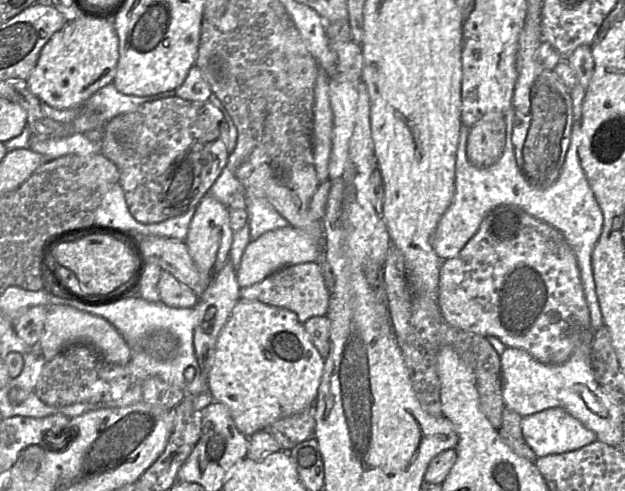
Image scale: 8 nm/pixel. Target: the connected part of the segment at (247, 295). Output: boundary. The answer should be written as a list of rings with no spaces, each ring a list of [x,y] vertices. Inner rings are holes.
[[[320,261],[284,267],[257,284],[240,288],[240,300],[259,301],[288,309],[297,315],[302,324],[312,317],[327,315],[329,299],[330,291],[325,281],[325,267]]]

